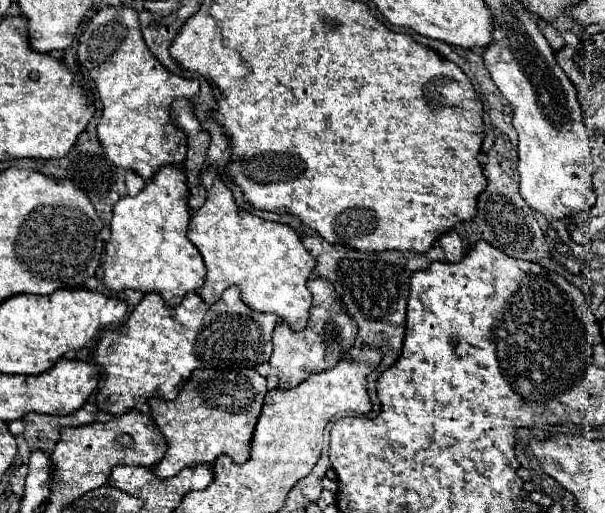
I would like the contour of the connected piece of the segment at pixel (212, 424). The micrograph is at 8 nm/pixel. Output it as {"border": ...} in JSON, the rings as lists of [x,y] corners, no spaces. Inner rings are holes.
{"border":[[[253,368],[235,370],[195,370],[191,380],[175,400],[151,398],[151,416],[161,434],[169,440],[167,454],[155,466],[159,478],[171,478],[191,464],[213,464],[217,456],[227,454],[233,462],[249,460],[251,436],[261,404],[267,394],[267,380]]]}

